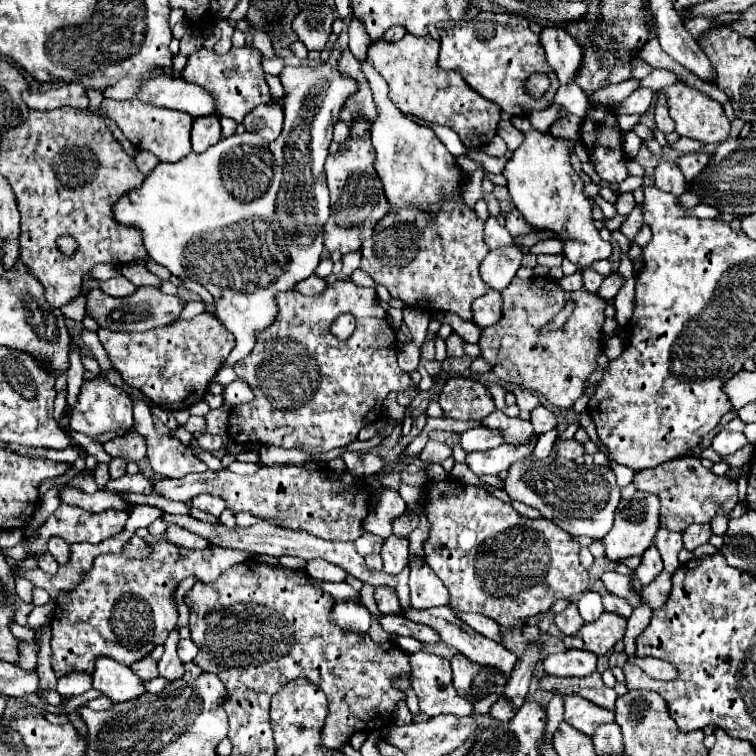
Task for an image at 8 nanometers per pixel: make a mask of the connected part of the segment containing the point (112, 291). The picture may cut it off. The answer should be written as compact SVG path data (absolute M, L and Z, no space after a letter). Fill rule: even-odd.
M114 276L114 278L110 278L110 280L98 282L98 288L100 288L102 292L114 296L114 298L130 296L130 294L134 294L134 290L136 290L136 286L134 286L130 280L126 280L124 276Z

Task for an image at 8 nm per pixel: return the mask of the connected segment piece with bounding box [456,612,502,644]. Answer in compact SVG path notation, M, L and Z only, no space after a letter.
M456 612L456 616L462 622L468 622L476 632L480 632L480 634L484 634L484 636L488 636L488 638L492 638L492 640L502 644L500 636L498 636L500 630L498 630L498 624L494 620L490 620L486 616L480 616L480 614L472 614L472 612Z

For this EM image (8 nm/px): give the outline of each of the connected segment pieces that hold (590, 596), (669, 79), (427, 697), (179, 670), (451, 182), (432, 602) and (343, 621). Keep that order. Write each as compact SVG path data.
M592 590L584 592L584 594L580 596L580 600L578 600L578 610L580 610L580 616L582 616L584 624L594 622L594 620L604 612L600 594L598 594L598 592L592 592Z
M652 70L646 78L640 80L640 86L648 86L652 90L660 90L664 86L672 86L672 84L678 84L678 76L674 76L672 72L668 70Z
M430 652L410 654L412 666L412 690L420 700L420 712L428 718L440 714L470 716L474 708L468 700L462 700L452 686L450 662Z
M174 628L166 642L164 642L164 656L160 658L158 662L158 670L160 670L160 676L164 676L166 680L178 680L184 676L184 666L176 654L176 644L180 640L180 634L178 634L178 628Z
M354 18L348 28L348 34L350 34L350 52L358 58L362 66L362 72L372 88L374 104L378 110L378 118L372 124L372 144L376 150L374 168L384 184L384 192L390 202L390 212L400 210L408 204L416 204L420 210L428 210L428 206L432 204L442 204L444 196L462 184L462 178L464 178L462 168L458 168L456 158L446 150L446 146L436 138L436 134L430 128L416 124L412 118L402 114L394 106L394 102L388 98L386 82L366 62L366 50L368 50L370 38L362 22Z
M412 564L410 570L410 606L412 608L432 608L448 606L448 592L444 590L442 580L424 564Z
M336 602L332 610L334 622L348 632L366 632L366 622L370 622L370 614L362 604L354 602Z

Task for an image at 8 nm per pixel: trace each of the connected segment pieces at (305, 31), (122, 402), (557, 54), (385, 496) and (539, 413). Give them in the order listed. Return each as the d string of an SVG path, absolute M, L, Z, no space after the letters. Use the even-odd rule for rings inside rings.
M312 2L304 6L292 20L292 30L308 50L324 50L332 32L334 10L328 2Z
M98 376L94 380L84 380L80 396L78 396L78 404L72 410L66 410L64 416L70 418L70 426L74 430L84 432L86 436L96 436L106 430L128 430L134 426L132 400L122 388L110 384L104 376Z
M548 26L540 34L540 42L546 50L546 62L550 62L560 84L574 82L582 64L582 48L576 40L566 30Z
M384 488L372 498L370 514L364 518L362 528L364 532L386 539L392 534L394 520L400 518L404 512L406 512L406 504L402 496L394 490Z
M538 406L534 412L530 412L530 422L532 422L536 434L544 434L558 426L554 414L546 406Z

